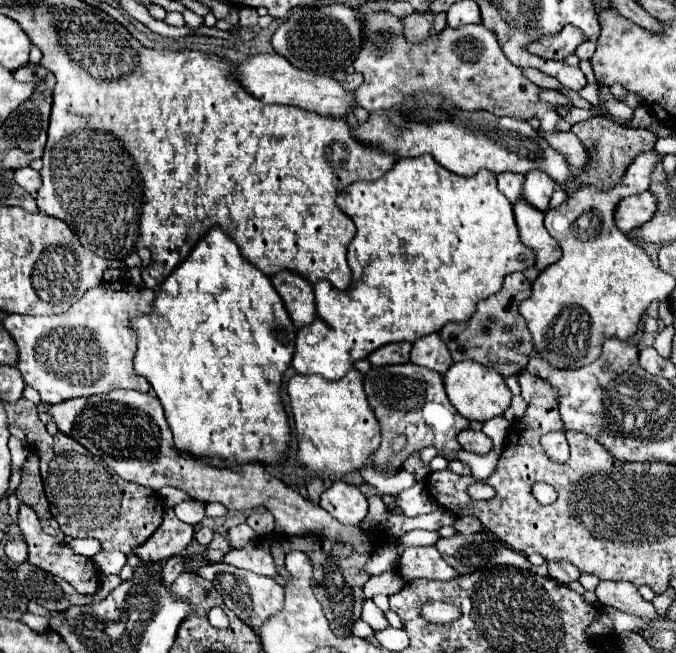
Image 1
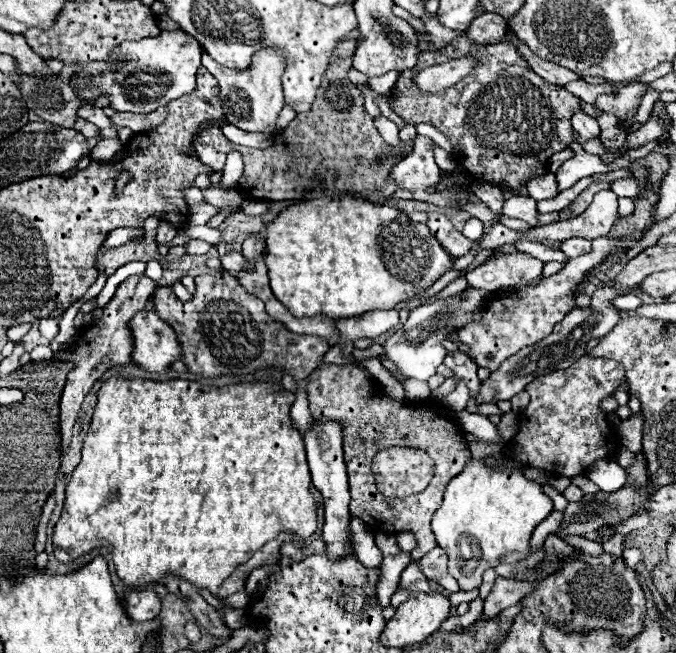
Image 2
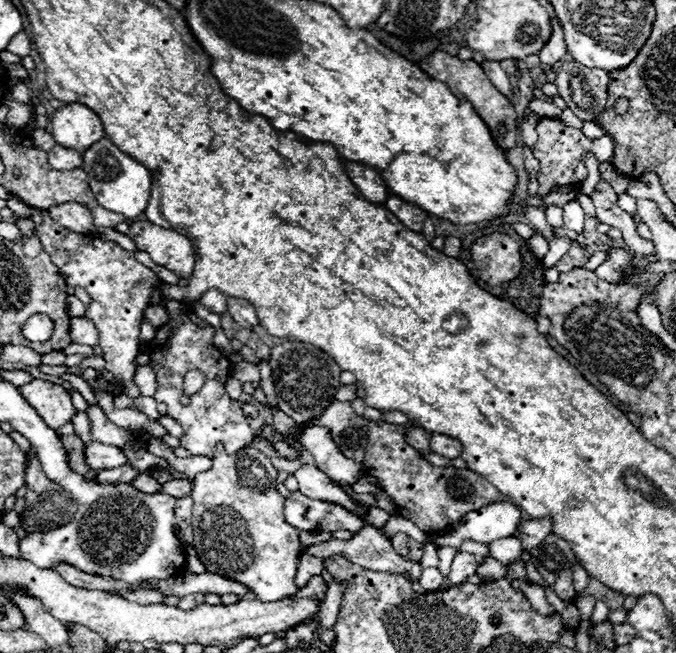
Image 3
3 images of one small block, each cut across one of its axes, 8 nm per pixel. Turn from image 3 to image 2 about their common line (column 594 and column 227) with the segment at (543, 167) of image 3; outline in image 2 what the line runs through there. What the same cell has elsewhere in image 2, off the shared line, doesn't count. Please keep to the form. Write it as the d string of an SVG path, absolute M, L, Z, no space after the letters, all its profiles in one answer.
M358 40L340 42L340 46L330 56L330 66L324 72L312 110L298 114L282 134L274 134L274 146L268 150L244 148L226 140L218 126L210 126L204 128L194 142L196 156L218 172L224 168L228 152L238 150L244 158L244 176L238 180L238 186L248 198L300 200L308 190L314 188L316 180L320 180L322 188L328 192L358 192L370 202L384 202L390 198L396 190L390 180L390 170L398 160L386 160L378 164L378 158L386 152L398 152L402 158L406 154L388 144L384 146L382 136L374 128L374 118L364 112L362 92L354 84L346 84L346 72L352 68L356 46Z

